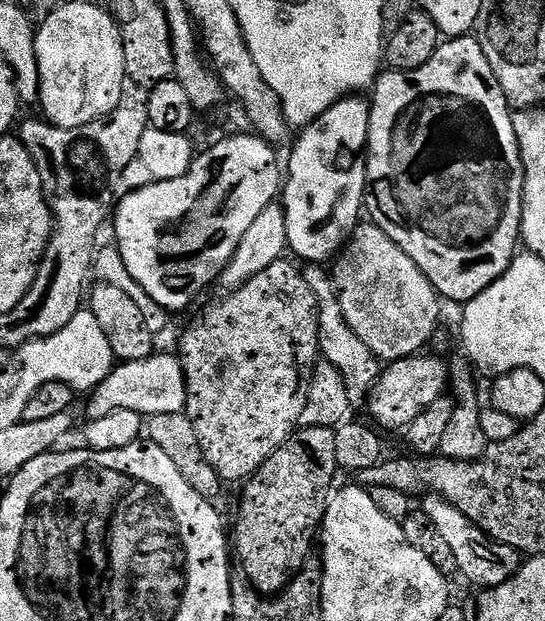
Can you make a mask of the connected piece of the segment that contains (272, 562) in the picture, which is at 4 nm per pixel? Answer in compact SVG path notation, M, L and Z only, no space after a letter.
M305 427L295 433L261 464L256 474L246 479L242 487L243 499L239 502L239 515L235 518L233 554L239 557L242 577L251 589L264 596L274 596L304 569L307 553L311 550L311 530L318 531L323 524L323 513L327 511L327 499L332 489L331 481L339 470L337 444L334 429L329 427Z

